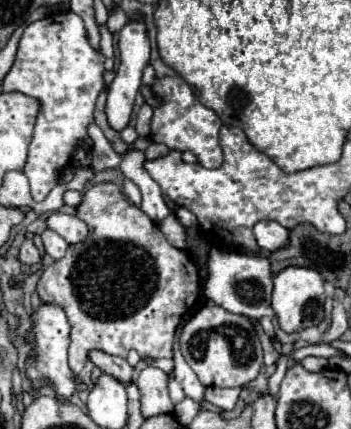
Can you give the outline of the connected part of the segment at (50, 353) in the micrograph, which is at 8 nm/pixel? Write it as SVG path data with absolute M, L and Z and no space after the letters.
M41 304L37 310L31 312L31 332L35 340L35 356L29 356L25 360L27 378L33 384L33 388L43 388L45 384L51 384L51 388L65 400L69 400L75 392L85 390L87 386L73 374L73 370L67 364L67 348L69 348L69 332L71 324L65 316L65 310L57 304Z

